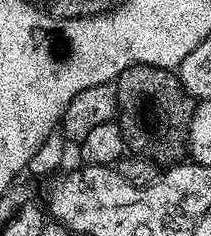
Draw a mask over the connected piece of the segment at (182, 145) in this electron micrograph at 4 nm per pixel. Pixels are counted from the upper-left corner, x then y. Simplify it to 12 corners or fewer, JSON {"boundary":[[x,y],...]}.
{"boundary":[[174,70],[116,79],[126,149],[159,164],[187,153],[192,101]]}

